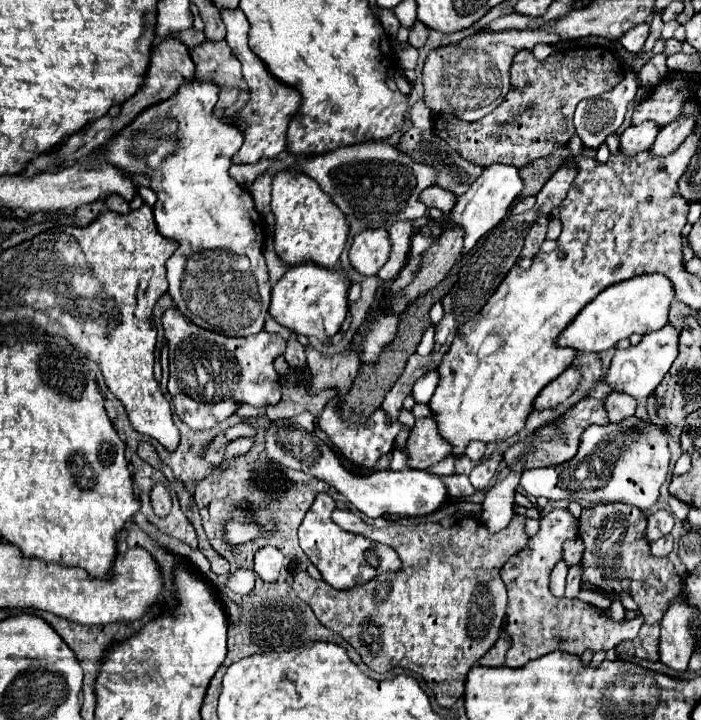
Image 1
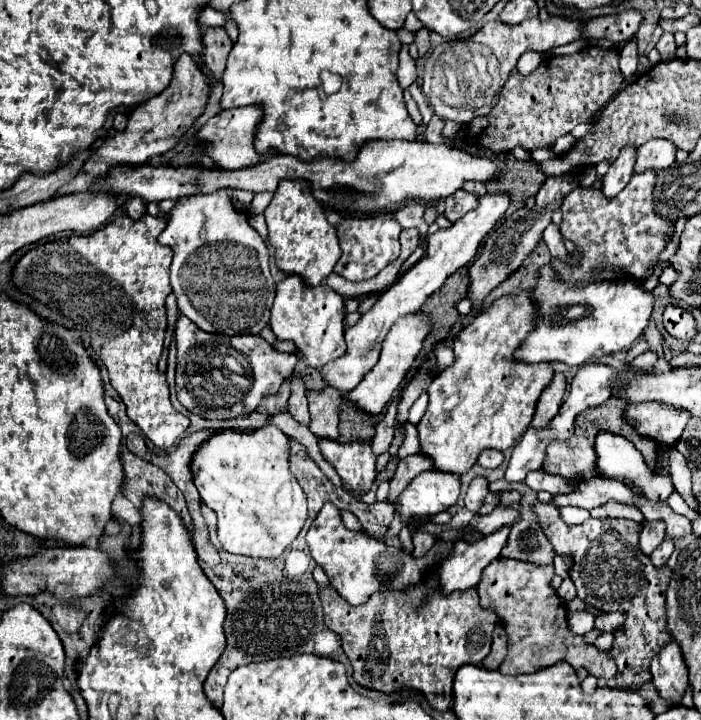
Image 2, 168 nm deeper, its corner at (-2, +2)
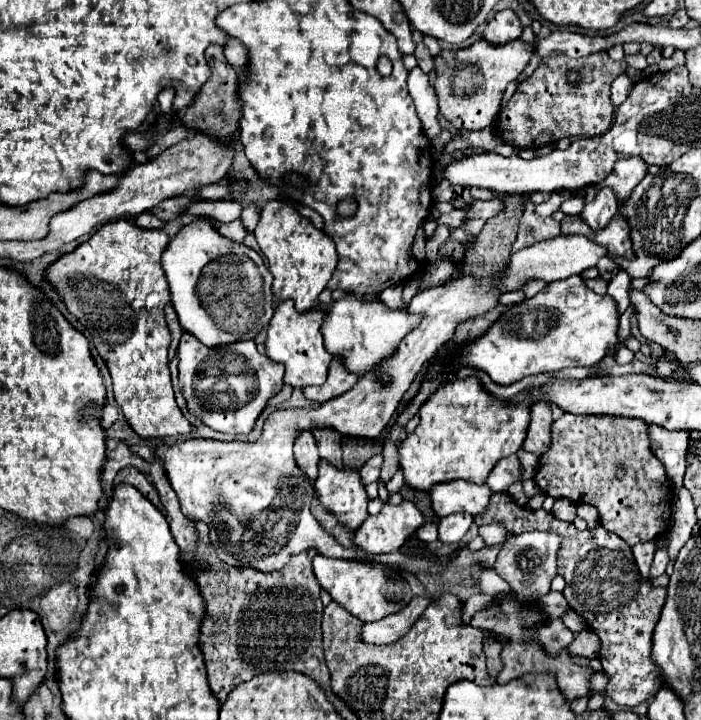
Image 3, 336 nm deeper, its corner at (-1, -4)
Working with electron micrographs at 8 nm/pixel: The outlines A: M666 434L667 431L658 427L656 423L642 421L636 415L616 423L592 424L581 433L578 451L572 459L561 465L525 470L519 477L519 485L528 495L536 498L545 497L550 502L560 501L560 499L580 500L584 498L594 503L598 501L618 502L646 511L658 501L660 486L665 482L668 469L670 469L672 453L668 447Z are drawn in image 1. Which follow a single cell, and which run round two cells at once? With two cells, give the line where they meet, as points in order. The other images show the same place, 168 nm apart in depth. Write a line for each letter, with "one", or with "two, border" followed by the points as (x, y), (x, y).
A: one

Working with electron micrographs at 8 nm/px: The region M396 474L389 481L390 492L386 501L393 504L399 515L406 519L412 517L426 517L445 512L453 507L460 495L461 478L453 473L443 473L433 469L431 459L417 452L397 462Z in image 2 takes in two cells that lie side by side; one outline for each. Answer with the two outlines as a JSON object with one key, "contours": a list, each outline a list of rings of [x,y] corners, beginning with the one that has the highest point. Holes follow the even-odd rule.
{"contours":[[[[419,452],[409,455],[397,463],[396,474],[393,479],[389,481],[390,492],[388,498],[386,498],[386,501],[391,504],[396,504],[401,492],[403,492],[405,488],[408,488],[408,485],[415,477],[424,474],[424,472],[429,471],[429,469],[433,469],[432,460]]],[[[429,469],[411,481],[399,495],[394,509],[406,519],[426,517],[453,507],[460,495],[461,478],[453,473]]]]}

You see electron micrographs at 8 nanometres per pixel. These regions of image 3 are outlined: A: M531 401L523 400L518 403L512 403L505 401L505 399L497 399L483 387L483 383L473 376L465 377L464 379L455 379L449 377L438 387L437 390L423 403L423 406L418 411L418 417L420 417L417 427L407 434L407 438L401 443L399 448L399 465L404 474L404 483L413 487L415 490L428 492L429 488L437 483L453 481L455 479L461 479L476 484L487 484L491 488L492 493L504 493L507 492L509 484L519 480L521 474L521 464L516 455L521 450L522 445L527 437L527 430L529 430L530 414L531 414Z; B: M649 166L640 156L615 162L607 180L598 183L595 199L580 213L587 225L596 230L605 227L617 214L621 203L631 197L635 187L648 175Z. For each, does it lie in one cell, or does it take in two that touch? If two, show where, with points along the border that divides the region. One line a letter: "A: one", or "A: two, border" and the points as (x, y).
A: two, border (515, 454), (503, 456), (488, 472), (485, 479), (486, 483)
B: two, border (598, 189), (608, 185), (621, 202)

